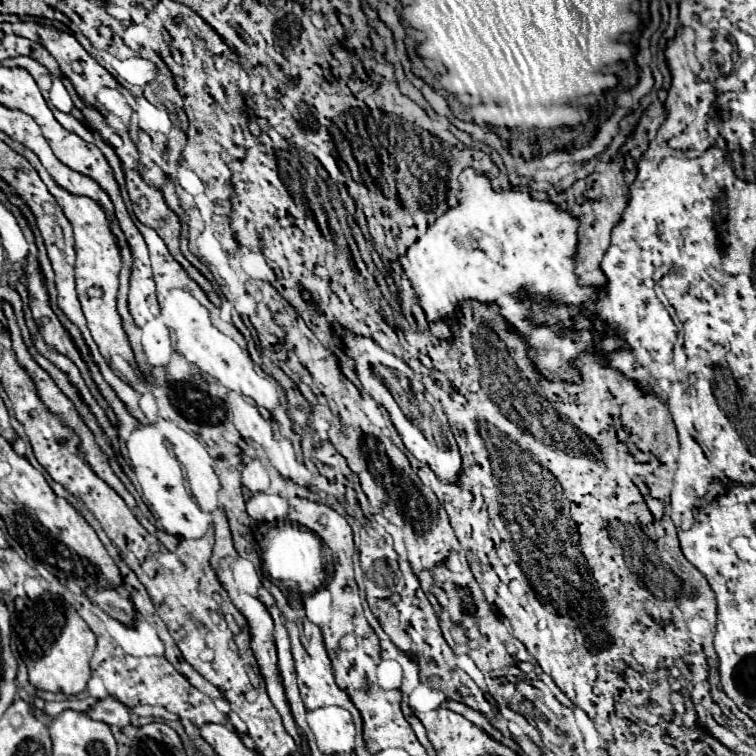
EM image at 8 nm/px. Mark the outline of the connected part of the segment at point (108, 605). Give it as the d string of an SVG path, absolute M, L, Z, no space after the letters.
M106 589L102 593L94 595L94 603L106 611L110 617L114 617L116 621L120 621L126 627L134 625L134 603L128 599L122 599L114 589Z

